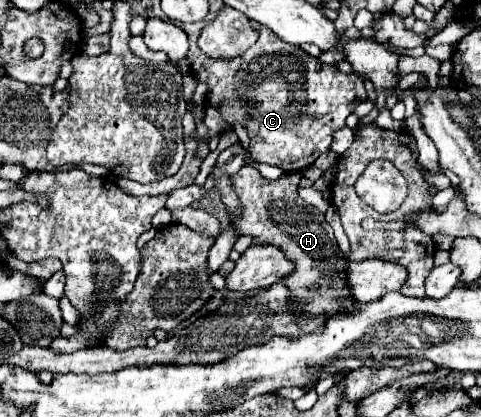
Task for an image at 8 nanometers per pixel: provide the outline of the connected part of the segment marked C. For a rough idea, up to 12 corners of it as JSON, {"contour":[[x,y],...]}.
{"contour":[[258,27],[256,47],[189,48],[244,123],[246,161],[304,171],[366,87]]}

